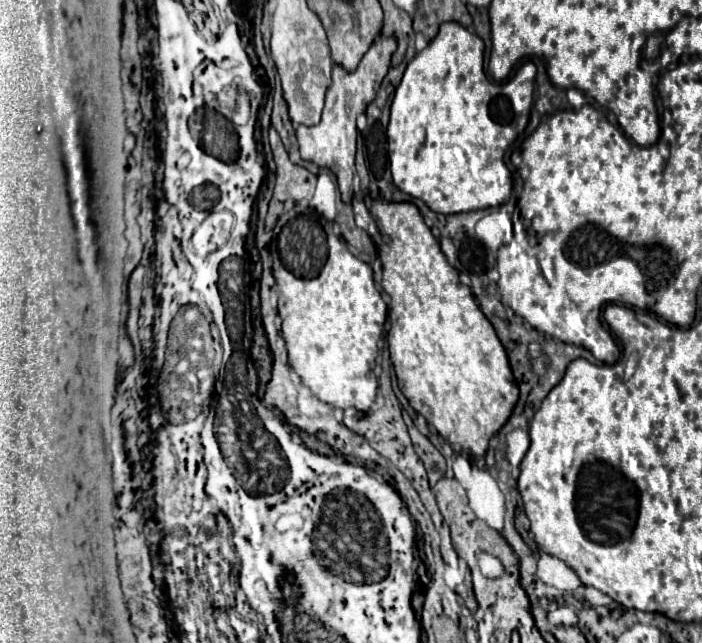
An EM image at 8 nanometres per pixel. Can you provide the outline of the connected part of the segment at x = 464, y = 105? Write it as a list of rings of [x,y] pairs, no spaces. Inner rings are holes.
[[[444,22],[436,38],[408,62],[394,94],[388,124],[388,156],[392,152],[394,184],[402,192],[424,200],[440,214],[458,214],[504,204],[512,192],[512,178],[504,164],[504,152],[528,124],[534,100],[534,78],[536,66],[526,62],[520,74],[514,74],[508,82],[492,82],[484,72],[482,38],[462,24]]]

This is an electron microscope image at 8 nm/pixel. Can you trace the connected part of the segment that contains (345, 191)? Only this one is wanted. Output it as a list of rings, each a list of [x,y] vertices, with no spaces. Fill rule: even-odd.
[[[376,38],[372,48],[366,52],[362,62],[358,64],[356,72],[346,72],[340,66],[332,68],[332,86],[326,92],[326,106],[322,112],[322,120],[318,126],[298,126],[296,138],[300,144],[300,154],[302,160],[312,162],[318,168],[326,168],[336,174],[338,186],[342,192],[342,200],[350,202],[354,196],[354,176],[356,176],[356,166],[354,166],[354,154],[356,154],[356,116],[366,110],[368,98],[376,96],[376,90],[380,88],[388,68],[390,68],[390,56],[396,50],[396,40],[394,38]]]

